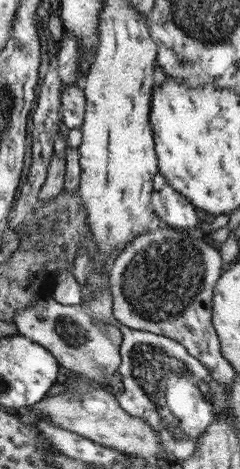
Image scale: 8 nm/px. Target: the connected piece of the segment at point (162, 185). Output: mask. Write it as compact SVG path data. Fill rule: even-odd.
M160 174L153 176L149 199L160 225L186 230L194 226L199 228L195 206L178 194Z

